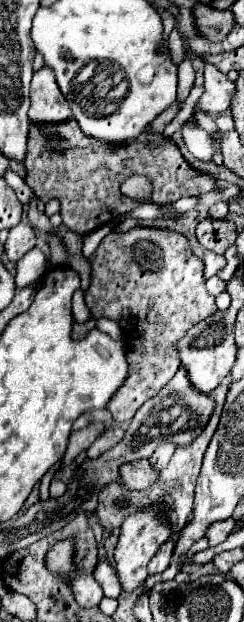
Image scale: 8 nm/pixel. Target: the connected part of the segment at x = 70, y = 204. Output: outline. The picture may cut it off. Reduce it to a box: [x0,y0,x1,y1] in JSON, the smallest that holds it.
[23,118,219,236]

